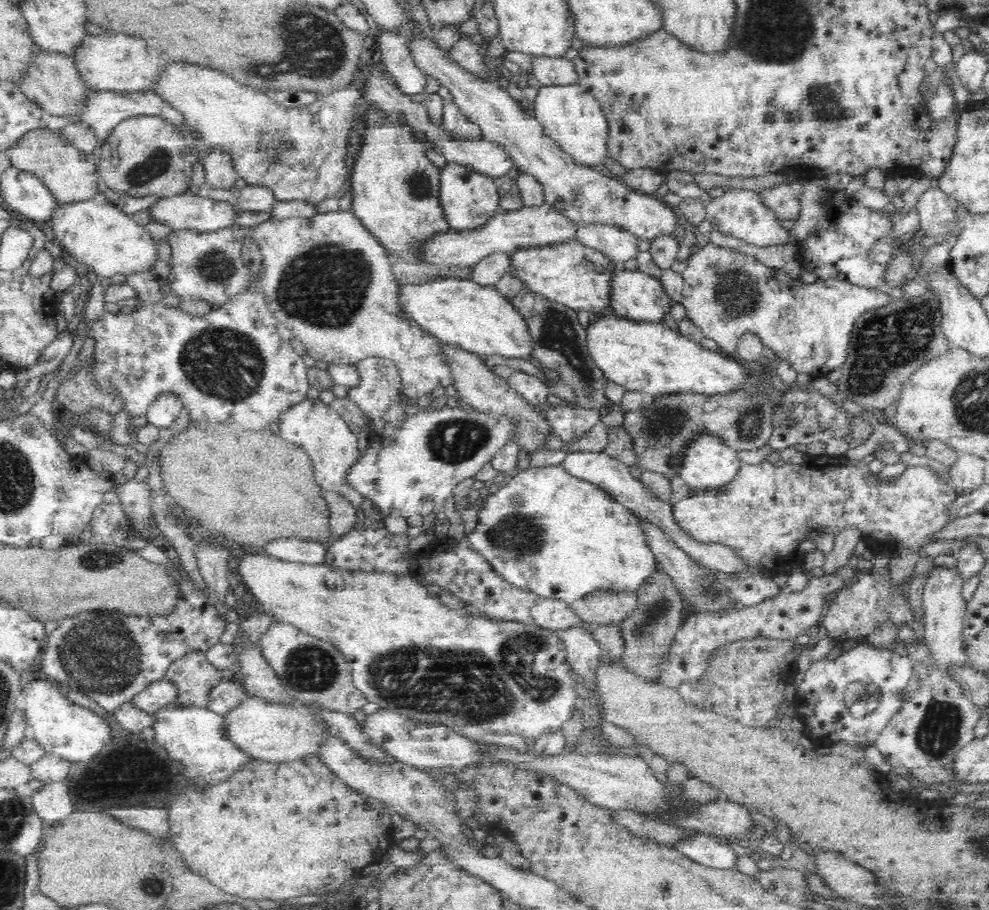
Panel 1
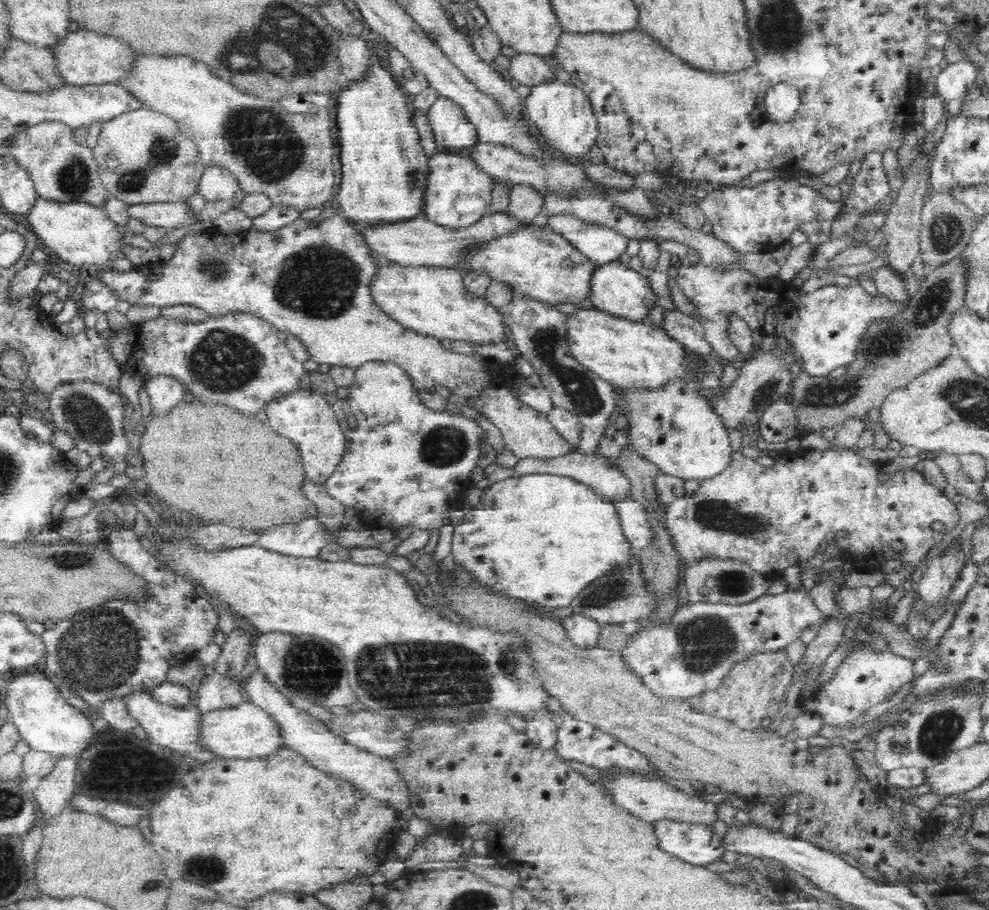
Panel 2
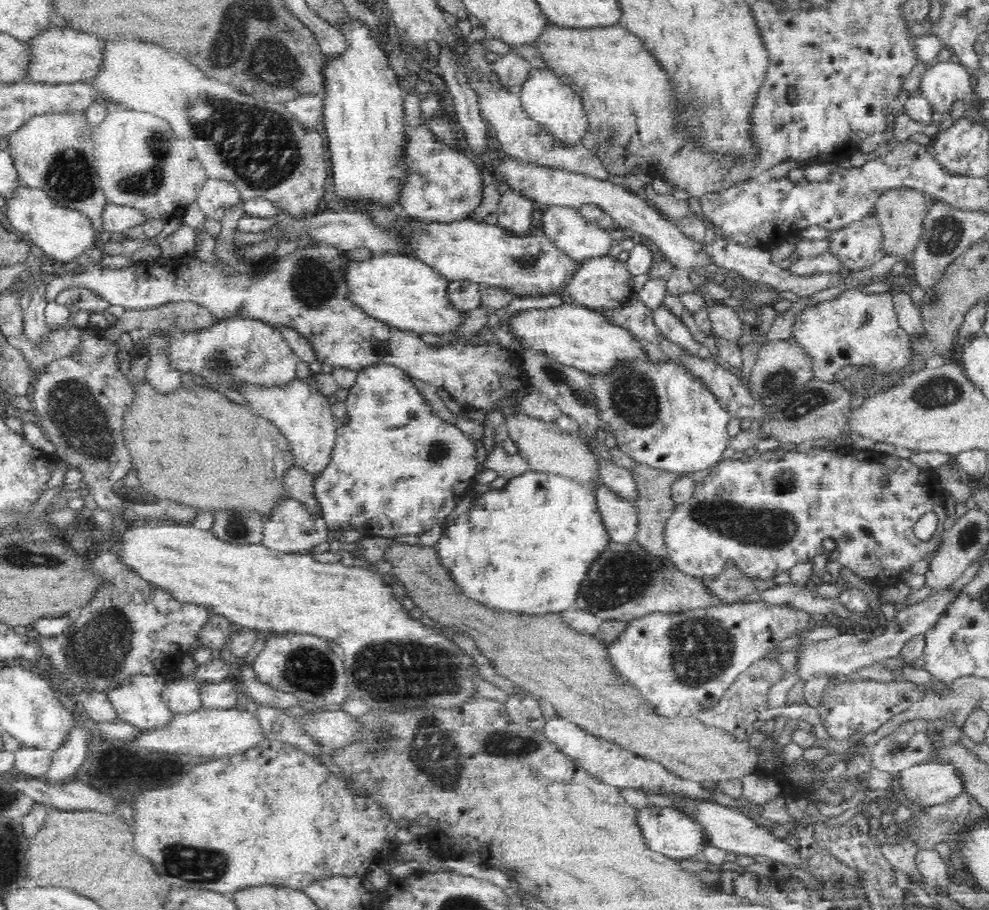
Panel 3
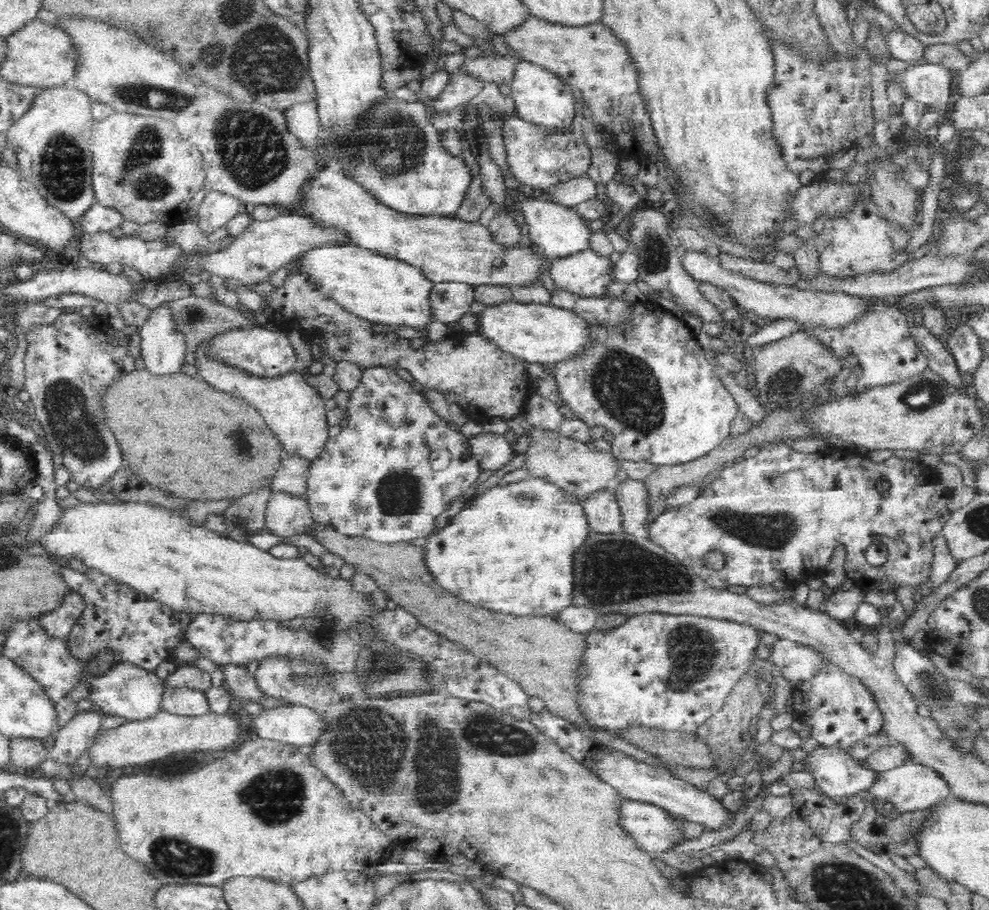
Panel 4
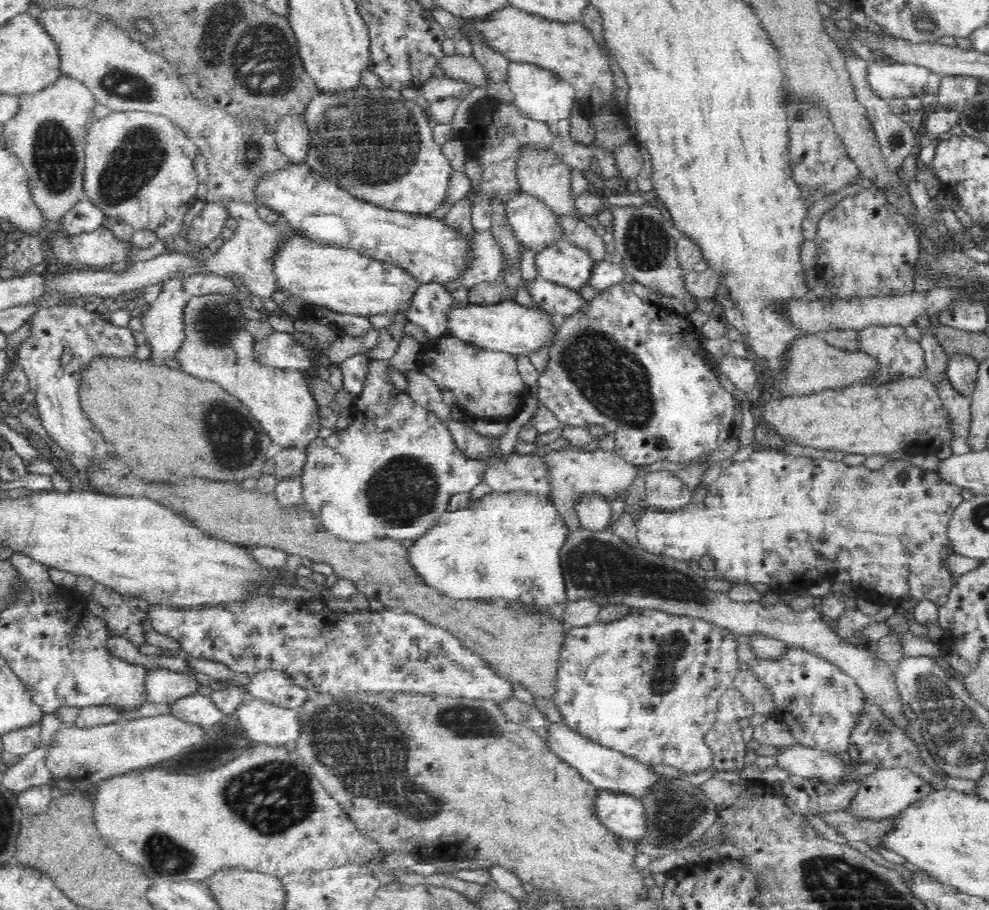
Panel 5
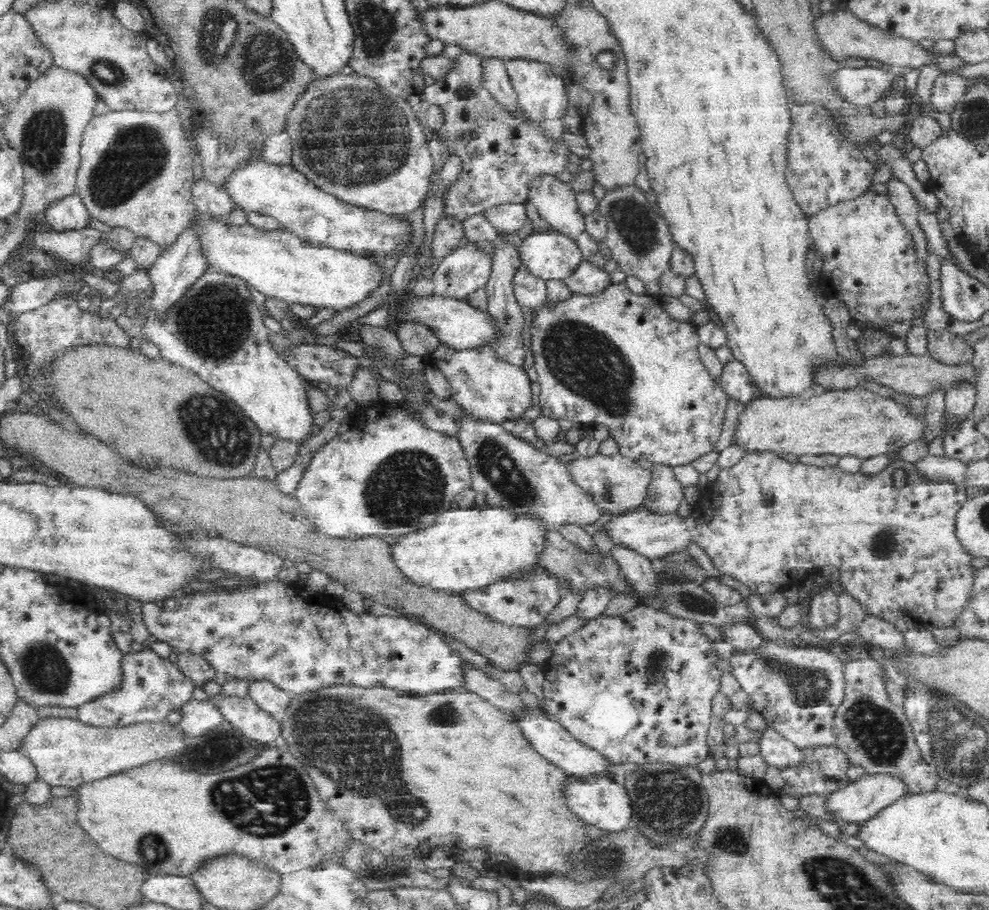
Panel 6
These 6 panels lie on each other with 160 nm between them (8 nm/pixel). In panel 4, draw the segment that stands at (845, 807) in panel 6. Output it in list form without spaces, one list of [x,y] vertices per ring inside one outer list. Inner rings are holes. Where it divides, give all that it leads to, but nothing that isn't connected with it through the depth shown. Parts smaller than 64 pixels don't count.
[[[914,762],[906,763],[886,772],[877,773],[876,782],[868,790],[874,796],[873,802],[880,802],[883,806],[890,806],[899,812],[924,810],[942,804],[952,797],[948,781],[929,766],[919,765]]]

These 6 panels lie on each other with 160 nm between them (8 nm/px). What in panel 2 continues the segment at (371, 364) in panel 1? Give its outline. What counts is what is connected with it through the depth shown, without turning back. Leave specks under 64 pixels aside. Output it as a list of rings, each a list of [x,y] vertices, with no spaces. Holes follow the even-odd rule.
[[[370,361],[365,362],[362,366],[355,370],[355,382],[349,388],[350,393],[348,402],[350,403],[351,410],[355,415],[358,426],[354,430],[344,430],[344,435],[348,439],[346,455],[342,458],[342,462],[336,468],[336,472],[328,478],[326,487],[328,493],[336,499],[340,499],[346,508],[354,507],[358,510],[358,516],[368,526],[369,529],[377,528],[392,528],[393,532],[402,530],[405,527],[412,527],[413,529],[439,529],[448,522],[450,512],[455,509],[464,509],[464,506],[458,503],[460,494],[464,494],[465,487],[470,483],[470,474],[480,458],[480,444],[488,440],[486,430],[478,424],[477,420],[471,420],[462,416],[461,414],[450,414],[445,410],[432,411],[429,410],[419,399],[418,392],[412,387],[410,378],[404,372],[401,366],[390,361]]]

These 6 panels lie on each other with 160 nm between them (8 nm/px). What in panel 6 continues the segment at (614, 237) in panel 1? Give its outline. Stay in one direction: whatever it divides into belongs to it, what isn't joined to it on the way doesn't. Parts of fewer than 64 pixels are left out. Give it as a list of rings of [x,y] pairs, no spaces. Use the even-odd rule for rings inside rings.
[[[508,203],[484,210],[488,222],[497,228],[499,233],[517,233],[528,224],[528,208],[524,203]]]

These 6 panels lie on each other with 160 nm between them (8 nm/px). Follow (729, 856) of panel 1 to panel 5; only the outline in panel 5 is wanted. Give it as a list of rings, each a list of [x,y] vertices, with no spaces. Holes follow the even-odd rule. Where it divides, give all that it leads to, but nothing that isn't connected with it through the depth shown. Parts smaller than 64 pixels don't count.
[[[600,789],[596,809],[600,821],[619,837],[638,843],[648,836],[648,810],[641,799]]]

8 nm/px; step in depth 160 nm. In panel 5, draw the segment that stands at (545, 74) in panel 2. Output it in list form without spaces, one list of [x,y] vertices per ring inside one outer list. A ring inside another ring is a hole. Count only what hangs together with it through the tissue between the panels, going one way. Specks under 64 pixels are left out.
[[[450,55],[440,60],[439,67],[444,70],[443,76],[454,78],[470,84],[472,87],[488,86],[488,71],[478,59],[471,56]]]

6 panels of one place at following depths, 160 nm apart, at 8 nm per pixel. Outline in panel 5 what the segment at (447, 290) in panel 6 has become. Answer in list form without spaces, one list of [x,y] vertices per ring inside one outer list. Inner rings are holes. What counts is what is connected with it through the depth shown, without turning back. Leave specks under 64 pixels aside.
[[[491,230],[474,232],[474,254],[475,261],[468,268],[466,274],[460,280],[456,280],[454,286],[460,285],[470,288],[482,281],[500,279],[506,266],[506,257],[502,245],[498,245],[498,240]]]

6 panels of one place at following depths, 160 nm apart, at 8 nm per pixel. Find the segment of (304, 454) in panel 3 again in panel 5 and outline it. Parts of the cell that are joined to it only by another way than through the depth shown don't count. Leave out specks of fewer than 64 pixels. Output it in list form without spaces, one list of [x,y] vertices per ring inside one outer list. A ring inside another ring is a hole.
[[[218,294],[195,295],[185,306],[184,310],[184,332],[186,340],[176,354],[176,360],[182,370],[195,376],[200,380],[212,380],[224,390],[236,396],[252,415],[260,422],[266,430],[266,434],[274,442],[275,449],[296,448],[307,450],[320,434],[320,406],[314,399],[307,384],[307,373],[296,370],[269,369],[256,362],[253,357],[253,336],[243,327],[245,317],[244,304],[240,304],[237,298],[226,298]]]

